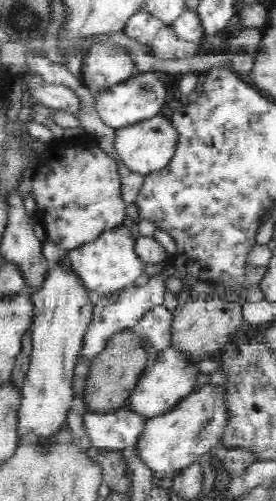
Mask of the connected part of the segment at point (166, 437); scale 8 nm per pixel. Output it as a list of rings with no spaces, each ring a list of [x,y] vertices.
[[[204,384],[199,391],[192,391],[164,415],[147,419],[132,446],[138,460],[155,478],[177,475],[185,467],[194,464],[211,445],[217,446],[226,423],[222,391],[217,386]]]

